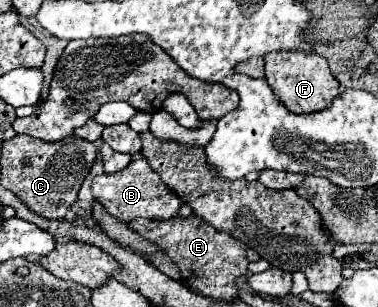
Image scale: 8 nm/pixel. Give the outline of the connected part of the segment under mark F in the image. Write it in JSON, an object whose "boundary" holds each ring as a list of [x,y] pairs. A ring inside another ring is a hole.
{"boundary":[[[273,51],[265,55],[265,77],[273,87],[277,99],[287,105],[293,113],[313,113],[325,109],[337,95],[339,83],[331,75],[329,65],[323,57],[309,51]]]}

